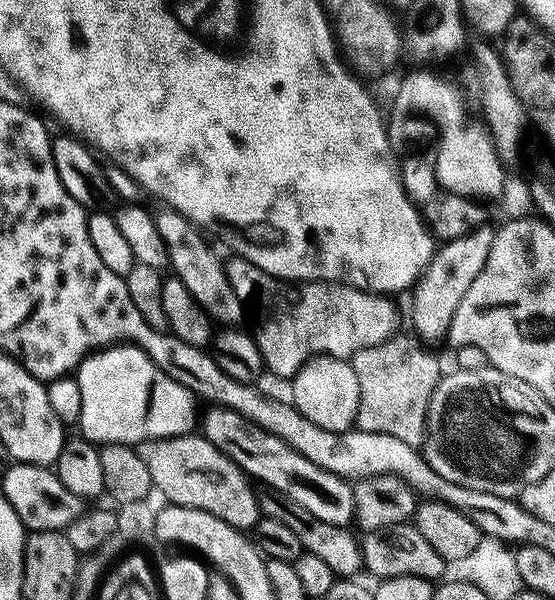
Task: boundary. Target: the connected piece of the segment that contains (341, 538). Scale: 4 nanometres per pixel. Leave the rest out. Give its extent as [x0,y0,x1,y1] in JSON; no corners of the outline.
[255,484,364,580]

